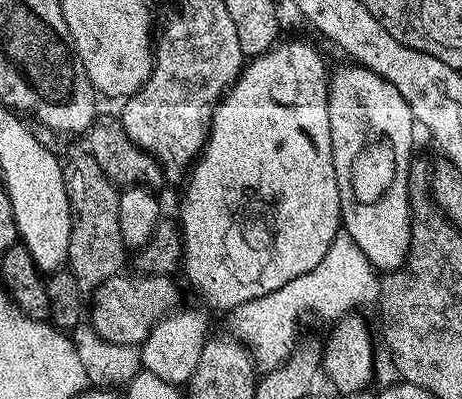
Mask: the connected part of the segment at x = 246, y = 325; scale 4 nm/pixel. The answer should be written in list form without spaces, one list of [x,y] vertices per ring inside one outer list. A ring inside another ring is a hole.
[[[339,231],[332,247],[328,247],[328,255],[324,255],[324,259],[320,259],[320,263],[312,267],[308,275],[283,281],[280,291],[272,291],[270,297],[260,295],[260,299],[252,299],[229,310],[229,332],[250,349],[259,370],[269,371],[283,365],[294,353],[294,340],[298,337],[298,316],[301,313],[314,312],[322,317],[342,319],[358,311],[361,305],[373,306],[378,300],[379,288],[379,274],[364,251],[356,247],[356,239],[352,239],[352,235],[345,231]]]

